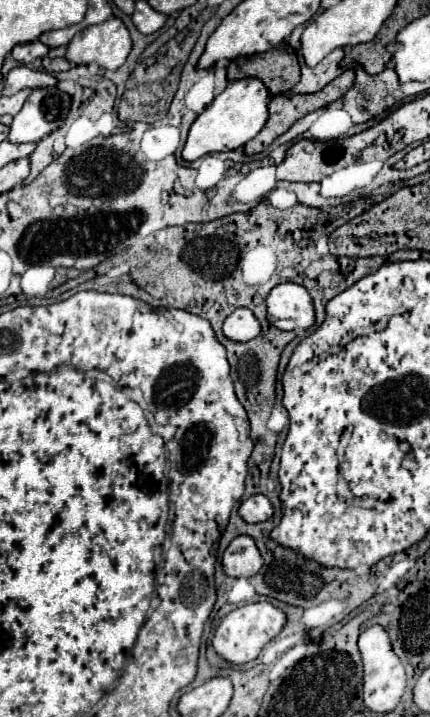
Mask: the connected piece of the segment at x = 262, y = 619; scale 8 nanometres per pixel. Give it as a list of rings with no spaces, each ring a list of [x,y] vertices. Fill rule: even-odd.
[[[260,601],[260,603],[250,603],[250,605],[244,605],[240,609],[234,609],[230,611],[226,617],[222,617],[216,633],[214,633],[214,649],[218,655],[222,655],[226,661],[230,663],[248,663],[248,661],[254,661],[262,647],[272,641],[286,625],[288,617],[282,609],[274,607],[270,601]]]

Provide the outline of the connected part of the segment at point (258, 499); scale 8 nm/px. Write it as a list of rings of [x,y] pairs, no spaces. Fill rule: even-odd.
[[[252,495],[240,505],[240,515],[246,523],[262,523],[274,515],[274,507],[266,495]]]

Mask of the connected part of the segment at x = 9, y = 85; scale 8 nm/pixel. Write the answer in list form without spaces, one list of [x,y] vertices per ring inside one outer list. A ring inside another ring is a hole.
[[[20,65],[6,75],[2,95],[14,95],[20,89],[36,89],[36,87],[52,87],[52,85],[56,85],[56,79],[50,73]]]

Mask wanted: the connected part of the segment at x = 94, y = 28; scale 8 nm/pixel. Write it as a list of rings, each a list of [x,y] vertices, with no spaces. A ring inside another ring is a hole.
[[[110,17],[104,23],[90,25],[88,29],[76,33],[70,41],[66,59],[76,65],[98,63],[104,69],[118,69],[124,65],[132,51],[132,39],[126,25],[118,17]]]

